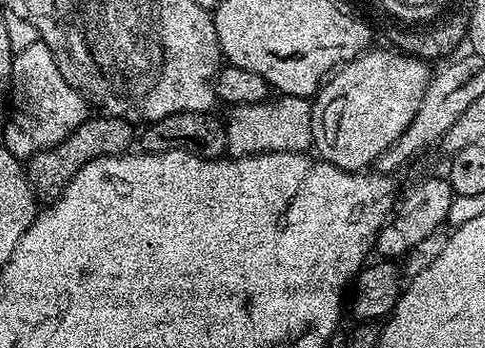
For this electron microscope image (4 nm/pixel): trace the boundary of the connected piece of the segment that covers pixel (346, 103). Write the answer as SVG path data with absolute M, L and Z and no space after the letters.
M393 48L363 51L347 61L345 65L334 70L321 89L313 98L312 111L313 148L318 149L317 156L324 161L331 161L336 167L351 171L362 171L373 166L378 156L400 139L400 135L412 123L416 111L420 111L420 99L424 99L424 91L432 76L432 69L427 62L418 57L407 57Z

